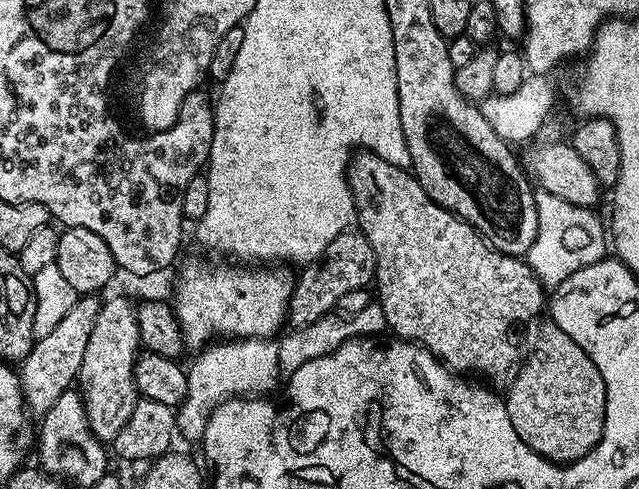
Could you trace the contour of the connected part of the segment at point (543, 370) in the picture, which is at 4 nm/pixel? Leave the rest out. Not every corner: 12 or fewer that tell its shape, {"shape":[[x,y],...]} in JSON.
{"shape":[[551,321],[504,397],[536,454],[571,465],[606,431],[607,378]]}

